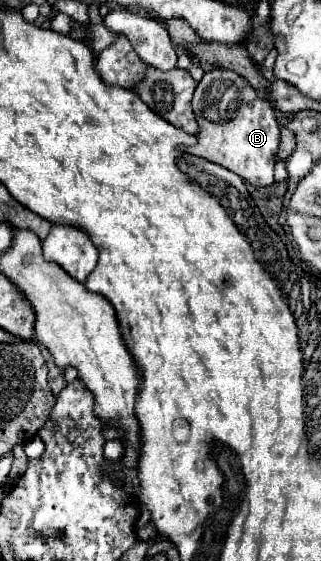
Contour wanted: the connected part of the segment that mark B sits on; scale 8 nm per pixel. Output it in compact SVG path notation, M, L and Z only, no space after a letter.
M220 67L206 71L194 91L192 109L200 127L196 135L198 143L184 151L234 171L254 187L268 187L274 183L274 157L280 143L276 109L270 101L258 97L244 77Z

